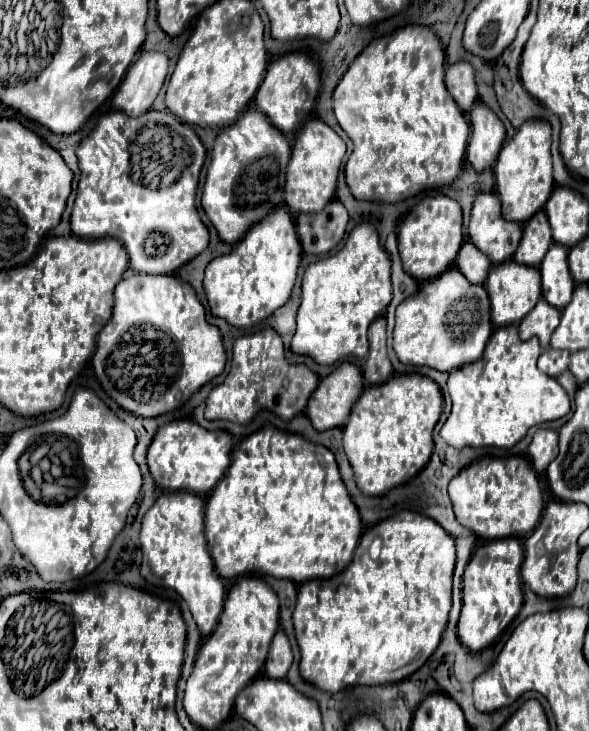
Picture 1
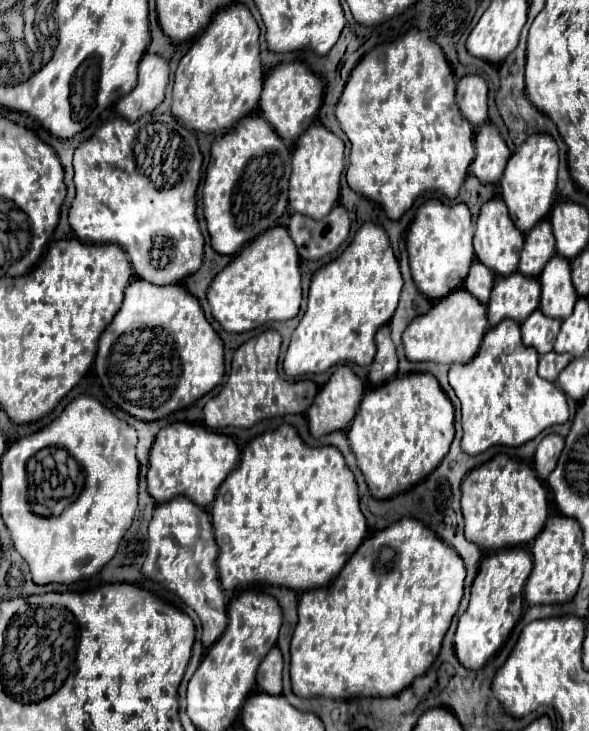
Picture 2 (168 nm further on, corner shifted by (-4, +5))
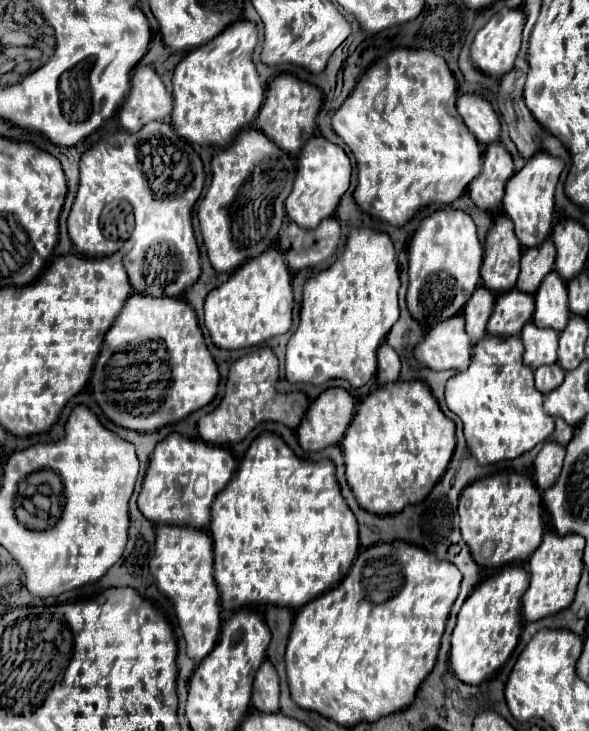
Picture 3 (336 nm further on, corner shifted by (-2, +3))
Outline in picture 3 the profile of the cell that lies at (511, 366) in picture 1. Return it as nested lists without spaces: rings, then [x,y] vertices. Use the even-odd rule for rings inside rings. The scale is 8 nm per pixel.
[[[484,336],[472,350],[472,362],[446,384],[446,406],[464,424],[470,452],[480,464],[496,464],[530,452],[554,432],[554,418],[544,410],[544,396],[534,386],[534,370],[522,362],[518,336]]]

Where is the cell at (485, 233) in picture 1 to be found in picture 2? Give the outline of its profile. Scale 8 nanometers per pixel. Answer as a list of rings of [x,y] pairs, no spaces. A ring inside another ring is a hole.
[[[492,198],[486,204],[482,204],[482,210],[480,210],[480,216],[476,222],[476,232],[474,232],[476,258],[480,262],[484,262],[492,272],[508,276],[508,274],[516,272],[522,244],[524,244],[524,234],[520,230],[516,230],[514,222],[510,220],[508,208],[504,206],[504,200]]]

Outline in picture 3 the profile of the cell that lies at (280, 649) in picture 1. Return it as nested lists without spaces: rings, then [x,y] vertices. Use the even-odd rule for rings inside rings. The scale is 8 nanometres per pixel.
[[[264,660],[262,668],[256,672],[256,678],[254,678],[252,706],[258,712],[278,712],[278,698],[280,698],[278,674],[274,666],[268,660]]]

